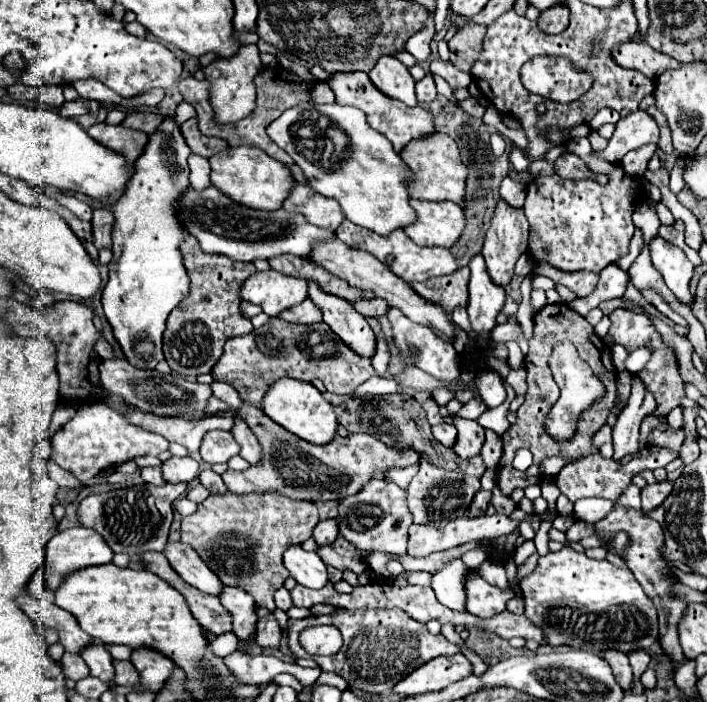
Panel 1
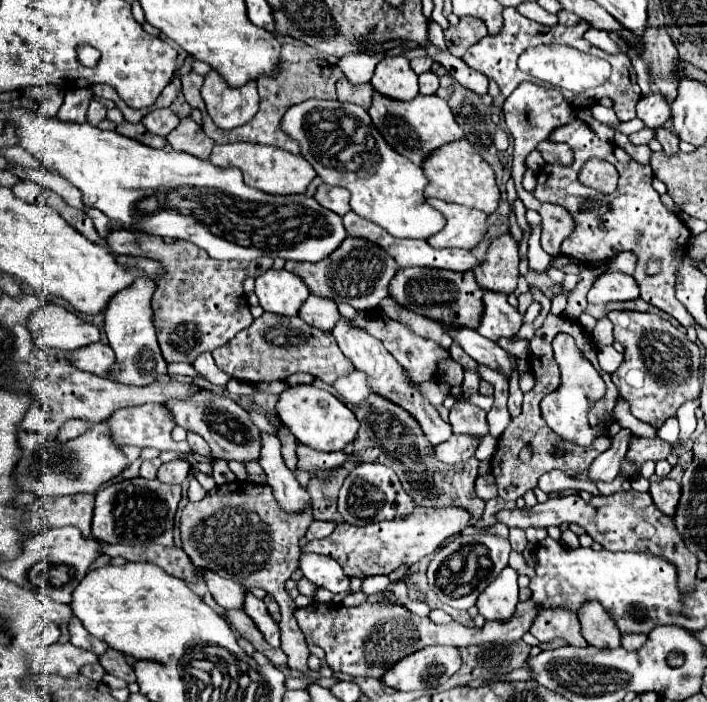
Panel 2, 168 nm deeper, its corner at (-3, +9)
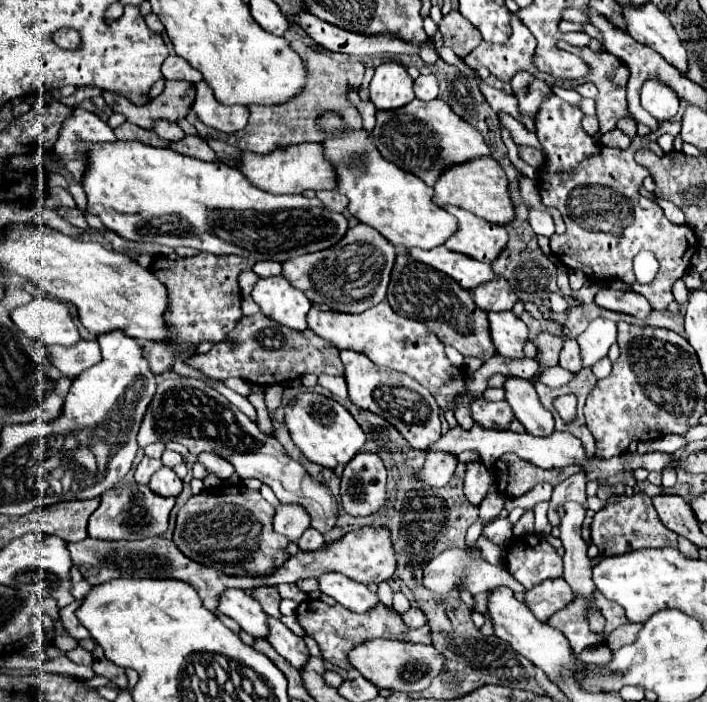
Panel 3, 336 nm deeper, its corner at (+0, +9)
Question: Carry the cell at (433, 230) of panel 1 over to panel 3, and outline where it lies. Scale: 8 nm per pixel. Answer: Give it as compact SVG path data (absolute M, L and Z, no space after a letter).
M447 206L445 210L459 220L459 230L445 242L449 250L457 250L481 262L493 262L499 258L509 240L503 226L491 224L457 206Z

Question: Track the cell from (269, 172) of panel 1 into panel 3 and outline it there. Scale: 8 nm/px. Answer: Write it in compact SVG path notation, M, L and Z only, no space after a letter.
M315 142L295 144L289 148L281 148L267 156L257 156L253 152L243 152L243 162L239 170L253 180L253 184L271 194L303 194L305 190L335 190L337 188L337 172L329 160L325 160L323 146Z

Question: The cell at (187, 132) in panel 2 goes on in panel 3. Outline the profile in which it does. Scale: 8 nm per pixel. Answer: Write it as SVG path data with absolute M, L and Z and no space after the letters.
M185 136L179 142L171 142L171 150L183 154L183 156L191 156L191 158L199 158L199 160L215 160L215 152L207 146L207 142L203 142L199 136Z

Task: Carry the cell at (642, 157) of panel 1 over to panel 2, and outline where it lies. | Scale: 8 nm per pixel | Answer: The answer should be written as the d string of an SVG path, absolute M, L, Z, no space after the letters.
M642 128L640 132L634 132L628 136L632 144L648 144L652 138L656 138L656 132L650 128Z

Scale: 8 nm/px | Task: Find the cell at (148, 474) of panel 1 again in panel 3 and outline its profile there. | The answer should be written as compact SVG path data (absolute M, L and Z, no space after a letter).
M145 456L145 458L137 464L137 468L135 468L135 482L137 482L137 484L147 484L149 478L151 478L151 474L157 472L161 466L163 466L161 460L155 460L155 458L147 458L147 456Z

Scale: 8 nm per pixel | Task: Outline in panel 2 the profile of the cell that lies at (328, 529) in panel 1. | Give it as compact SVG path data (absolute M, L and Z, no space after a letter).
M314 520L306 532L306 538L308 540L320 540L320 538L326 538L332 534L332 530L336 528L336 522L322 522L322 520Z

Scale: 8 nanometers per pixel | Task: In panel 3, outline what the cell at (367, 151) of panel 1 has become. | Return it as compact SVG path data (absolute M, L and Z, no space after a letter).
M331 112L321 116L321 128L327 136L323 142L325 158L335 166L339 176L337 190L349 198L347 210L361 224L375 228L389 244L403 246L405 250L431 250L443 246L445 240L457 232L457 218L433 202L433 188L429 188L421 178L383 160L367 130L345 130L343 118L333 116Z

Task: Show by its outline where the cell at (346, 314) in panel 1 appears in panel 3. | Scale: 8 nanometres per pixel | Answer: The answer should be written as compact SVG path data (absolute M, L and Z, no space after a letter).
M341 350L341 360L345 364L349 400L355 406L369 410L385 418L389 424L393 424L401 432L401 436L411 444L411 448L423 450L441 438L439 406L435 398L421 384L389 368L375 366L367 356L361 356L359 352L353 352L353 350Z

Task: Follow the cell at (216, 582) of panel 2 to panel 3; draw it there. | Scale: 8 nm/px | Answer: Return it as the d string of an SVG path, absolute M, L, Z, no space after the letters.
M229 590L221 596L219 612L233 618L249 636L253 638L265 638L269 634L269 628L265 624L267 614L261 610L261 604L245 594L243 590Z

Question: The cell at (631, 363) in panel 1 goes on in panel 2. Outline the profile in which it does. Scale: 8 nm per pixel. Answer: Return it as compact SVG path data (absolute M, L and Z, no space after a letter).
M602 346L598 350L598 362L600 362L600 368L606 370L606 372L616 372L618 366L624 362L624 354L616 352L612 346Z

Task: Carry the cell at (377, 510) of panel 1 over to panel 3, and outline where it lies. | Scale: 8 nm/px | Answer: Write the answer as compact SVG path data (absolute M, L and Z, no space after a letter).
M359 452L341 476L343 510L351 516L369 516L385 504L387 470L373 452Z

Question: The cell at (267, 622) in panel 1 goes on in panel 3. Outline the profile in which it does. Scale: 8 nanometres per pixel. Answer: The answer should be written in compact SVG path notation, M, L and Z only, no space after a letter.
M255 588L251 596L261 602L261 608L265 610L265 614L269 614L273 618L281 618L281 614L279 614L281 596L279 596L277 588Z

